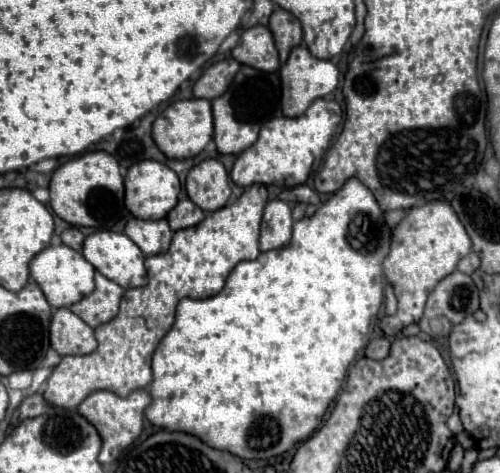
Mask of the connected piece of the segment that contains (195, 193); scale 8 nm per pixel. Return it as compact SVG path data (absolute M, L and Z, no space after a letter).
M206 159L192 167L186 177L188 197L202 207L202 211L216 211L230 199L230 183L226 183L226 169L216 159Z

